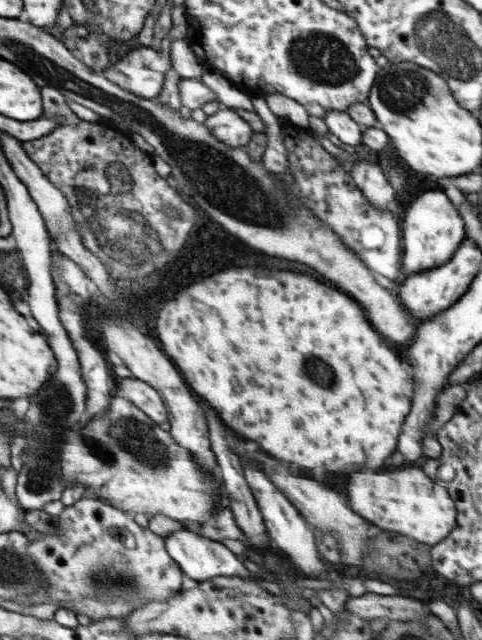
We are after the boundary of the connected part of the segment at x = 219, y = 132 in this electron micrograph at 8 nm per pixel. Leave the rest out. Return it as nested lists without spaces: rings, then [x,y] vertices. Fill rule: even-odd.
[[[221,107],[217,113],[210,115],[205,123],[222,142],[235,148],[248,146],[256,132],[251,122],[230,107]]]

